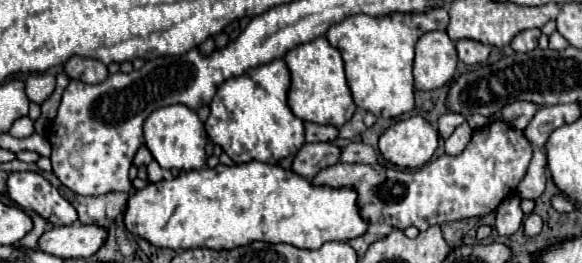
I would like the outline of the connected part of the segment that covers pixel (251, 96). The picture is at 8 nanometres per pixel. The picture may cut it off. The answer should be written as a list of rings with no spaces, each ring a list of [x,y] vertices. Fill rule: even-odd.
[[[272,60],[250,68],[248,72],[220,84],[214,100],[212,114],[206,120],[206,132],[236,164],[260,160],[280,164],[294,156],[304,146],[304,122],[288,108],[288,66],[284,60]]]

